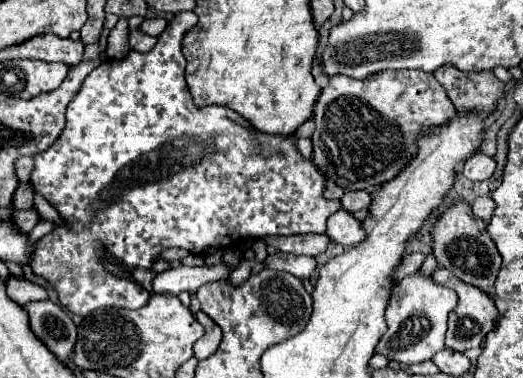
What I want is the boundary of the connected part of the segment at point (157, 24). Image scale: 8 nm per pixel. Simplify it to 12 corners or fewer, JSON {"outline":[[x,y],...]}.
{"outline":[[163,18],[144,19],[140,30],[157,37],[168,23]]}

